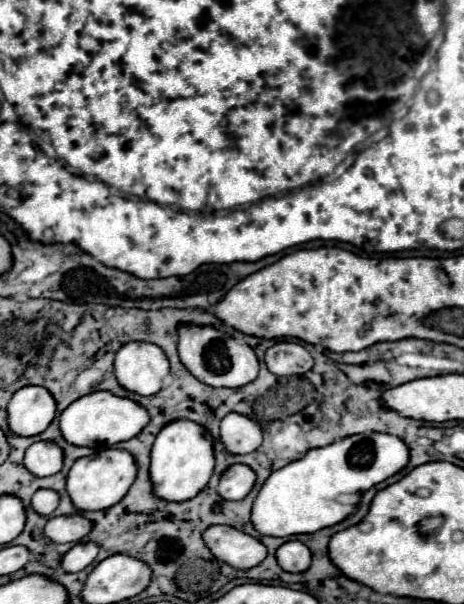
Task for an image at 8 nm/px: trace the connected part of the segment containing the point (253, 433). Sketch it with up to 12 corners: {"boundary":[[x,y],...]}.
{"boundary":[[249,416],[221,420],[221,440],[231,454],[249,454],[263,430]]}

